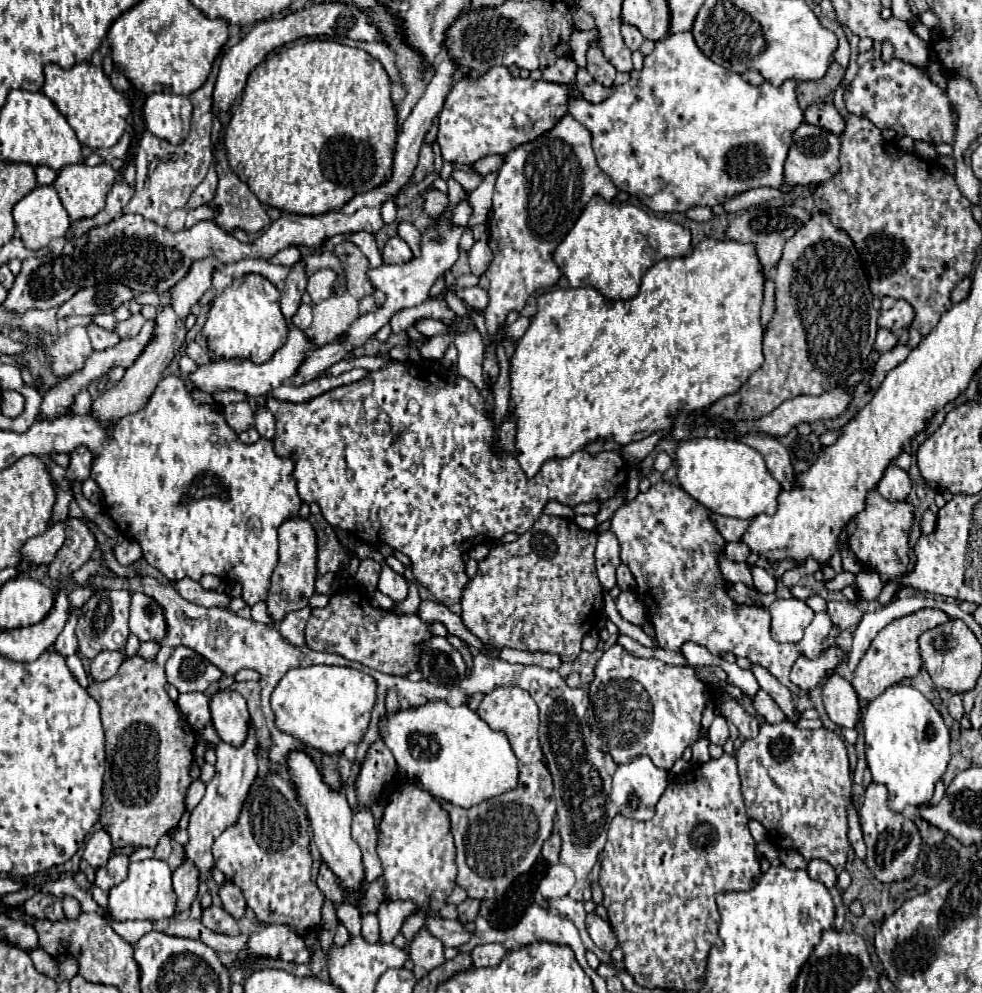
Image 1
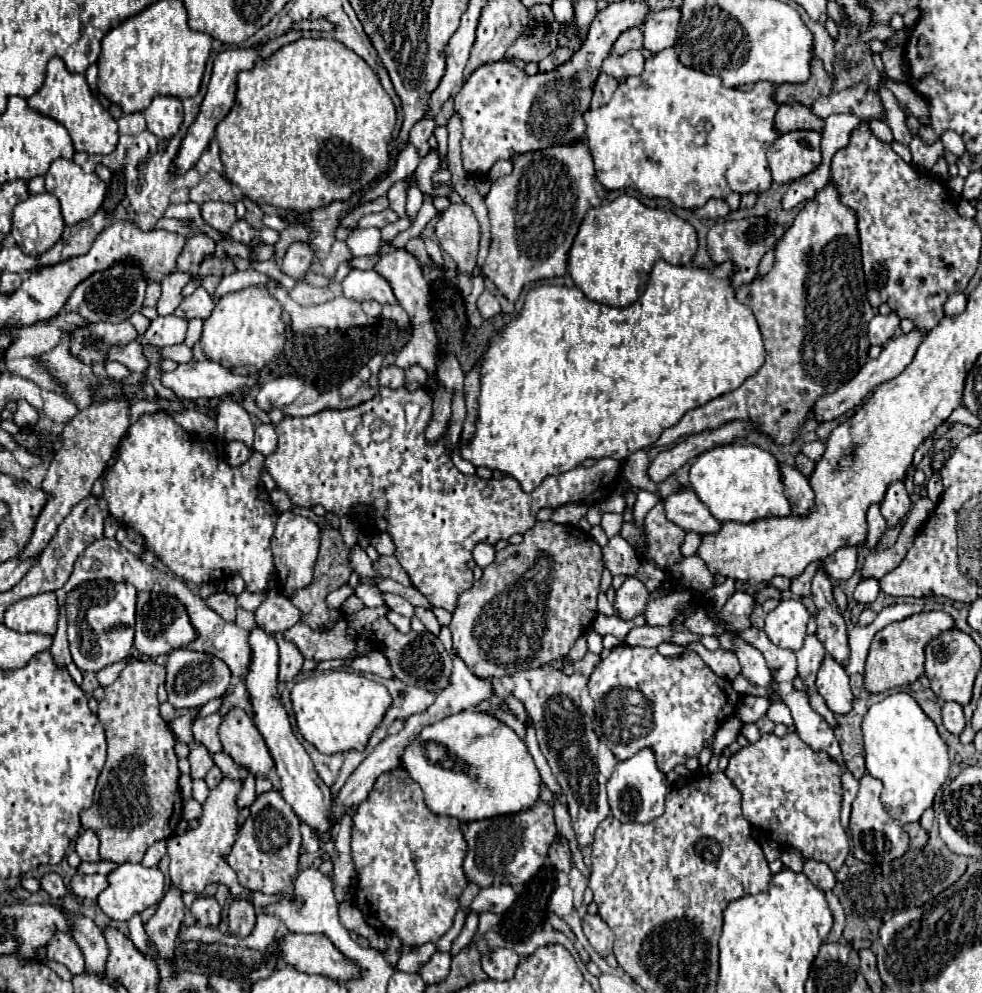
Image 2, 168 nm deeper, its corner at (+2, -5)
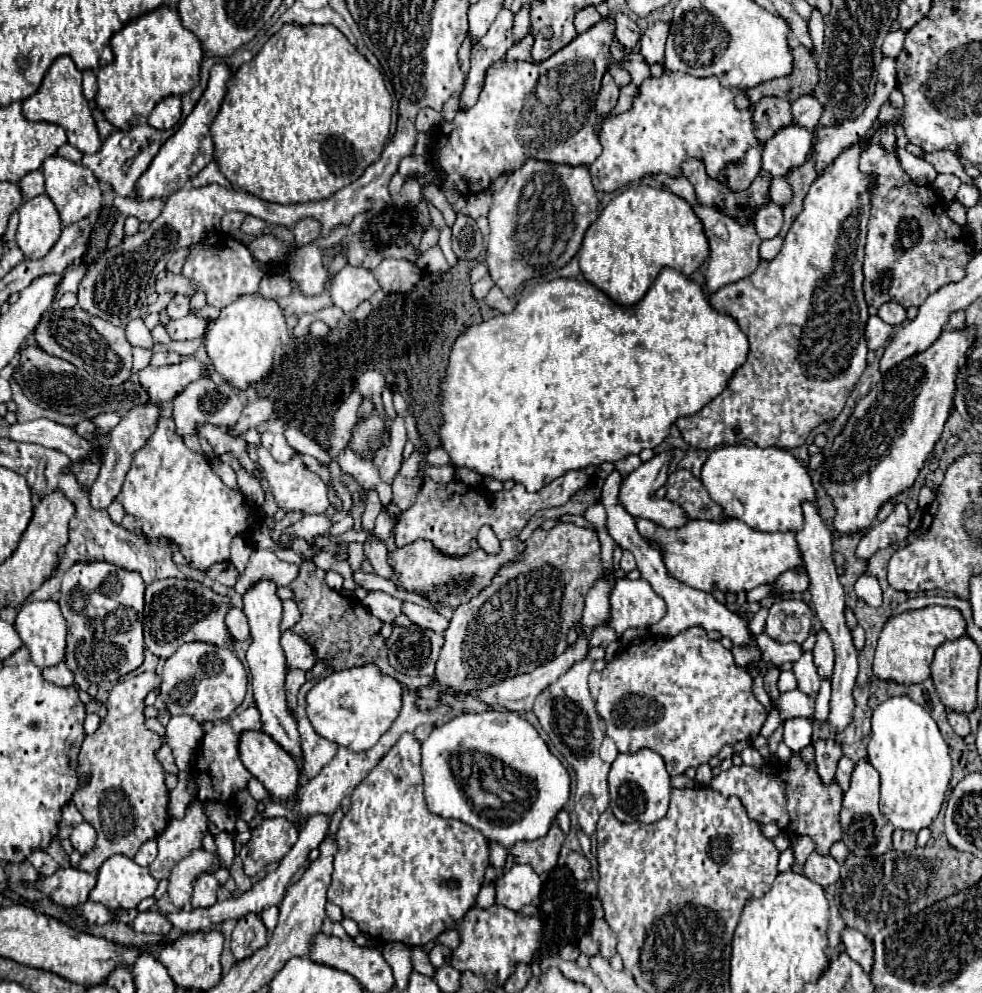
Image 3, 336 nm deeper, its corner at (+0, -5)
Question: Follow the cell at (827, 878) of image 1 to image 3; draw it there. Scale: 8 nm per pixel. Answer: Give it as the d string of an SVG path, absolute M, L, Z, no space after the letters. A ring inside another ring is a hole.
M816 850L808 856L808 860L804 864L804 874L812 882L820 884L822 888L828 888L830 884L834 884L838 880L838 876L840 876L838 870L840 870L840 864L830 854L822 856Z

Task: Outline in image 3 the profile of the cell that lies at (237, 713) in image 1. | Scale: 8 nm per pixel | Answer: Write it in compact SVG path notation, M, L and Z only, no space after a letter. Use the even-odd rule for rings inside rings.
M244 732L240 736L240 760L250 770L254 778L258 778L272 798L278 800L294 800L300 788L300 766L298 762L268 734L264 732Z

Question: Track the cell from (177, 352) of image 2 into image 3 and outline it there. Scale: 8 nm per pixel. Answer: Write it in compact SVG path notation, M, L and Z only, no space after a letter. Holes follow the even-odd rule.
M136 318L132 322L126 324L126 340L132 344L132 346L142 346L142 348L152 348L154 342L152 342L152 334L148 332L148 328L144 326L142 318Z

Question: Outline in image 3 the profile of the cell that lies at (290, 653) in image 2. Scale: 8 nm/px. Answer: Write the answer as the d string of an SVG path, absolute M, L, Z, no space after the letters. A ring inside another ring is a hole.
M290 670L286 674L286 702L288 702L288 708L292 714L296 712L296 696L304 682L306 682L306 672L302 672L302 670Z

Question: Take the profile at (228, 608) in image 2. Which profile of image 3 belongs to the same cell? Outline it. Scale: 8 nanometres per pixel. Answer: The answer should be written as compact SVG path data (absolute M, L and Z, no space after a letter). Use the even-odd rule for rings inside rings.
M230 608L228 616L226 616L226 626L230 628L230 632L236 640L248 640L250 638L248 620L240 608Z

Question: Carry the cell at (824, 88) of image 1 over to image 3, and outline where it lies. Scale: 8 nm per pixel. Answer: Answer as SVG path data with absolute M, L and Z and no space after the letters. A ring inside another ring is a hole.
M794 46L792 52L794 52L794 72L790 72L790 76L782 76L782 80L768 80L766 84L758 84L754 88L744 90L752 104L758 102L762 96L776 96L794 102L796 98L810 94L814 90L818 82L816 58L804 46Z

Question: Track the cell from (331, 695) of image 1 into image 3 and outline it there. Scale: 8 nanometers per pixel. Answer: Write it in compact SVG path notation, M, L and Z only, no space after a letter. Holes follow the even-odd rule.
M364 664L332 672L318 680L306 696L306 710L320 736L346 746L352 752L354 748L362 748L364 752L372 748L384 732L390 730L402 706L402 692L404 686L396 678L382 674L376 664Z

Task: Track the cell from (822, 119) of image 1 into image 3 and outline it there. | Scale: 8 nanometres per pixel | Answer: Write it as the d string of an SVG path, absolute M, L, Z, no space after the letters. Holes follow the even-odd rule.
M766 96L752 104L752 112L754 112L754 136L758 136L758 140L762 142L772 138L780 128L794 124L790 102L776 96Z

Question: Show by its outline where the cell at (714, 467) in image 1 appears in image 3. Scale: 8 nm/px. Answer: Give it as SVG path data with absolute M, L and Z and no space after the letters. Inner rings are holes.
M740 444L716 448L702 466L702 482L728 518L742 520L762 532L800 532L804 524L802 502L818 506L808 468L792 452L776 446L758 448Z

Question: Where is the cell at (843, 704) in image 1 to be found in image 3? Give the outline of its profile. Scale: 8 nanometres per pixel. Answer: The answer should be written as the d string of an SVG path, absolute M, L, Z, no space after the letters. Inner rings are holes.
M824 628L816 630L816 644L812 654L814 654L814 664L818 666L818 674L822 678L830 678L834 670L834 650L832 650L830 636Z

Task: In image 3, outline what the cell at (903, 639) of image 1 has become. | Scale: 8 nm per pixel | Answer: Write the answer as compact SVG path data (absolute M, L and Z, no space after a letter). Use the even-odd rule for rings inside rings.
M926 606L920 610L906 610L892 616L880 632L874 674L880 680L894 680L898 684L918 684L930 678L930 664L934 652L946 640L958 640L966 634L966 620L960 610L944 606Z

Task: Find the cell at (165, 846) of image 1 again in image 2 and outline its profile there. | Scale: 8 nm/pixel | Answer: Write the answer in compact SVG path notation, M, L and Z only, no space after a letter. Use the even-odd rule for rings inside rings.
M160 840L156 844L152 844L142 860L142 866L158 866L158 862L162 860L162 856L166 856L166 842Z

